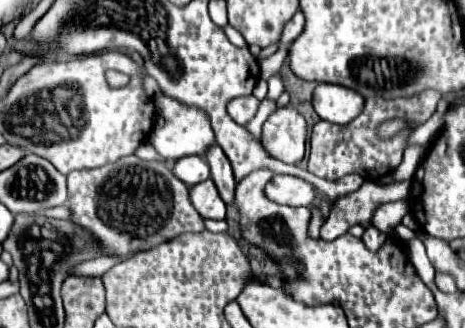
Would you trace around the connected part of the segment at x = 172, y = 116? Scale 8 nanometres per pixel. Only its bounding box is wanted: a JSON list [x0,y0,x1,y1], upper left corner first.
[149,94,215,162]

